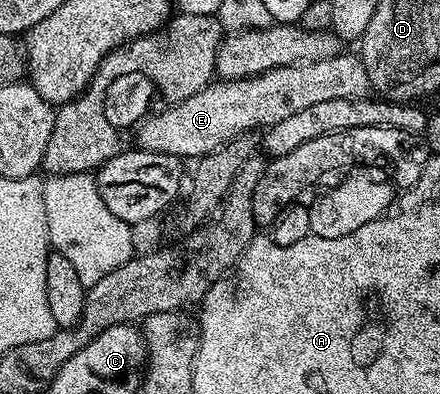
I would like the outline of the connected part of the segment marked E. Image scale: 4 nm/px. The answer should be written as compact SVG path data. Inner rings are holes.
M344 50L329 60L306 60L302 64L271 68L247 80L210 83L181 104L169 104L161 107L161 112L153 111L145 116L135 129L136 140L140 143L137 145L145 152L199 158L218 150L236 136L256 130L252 128L267 130L290 118L290 114L299 114L318 102L334 98L369 98L372 91L363 60Z

